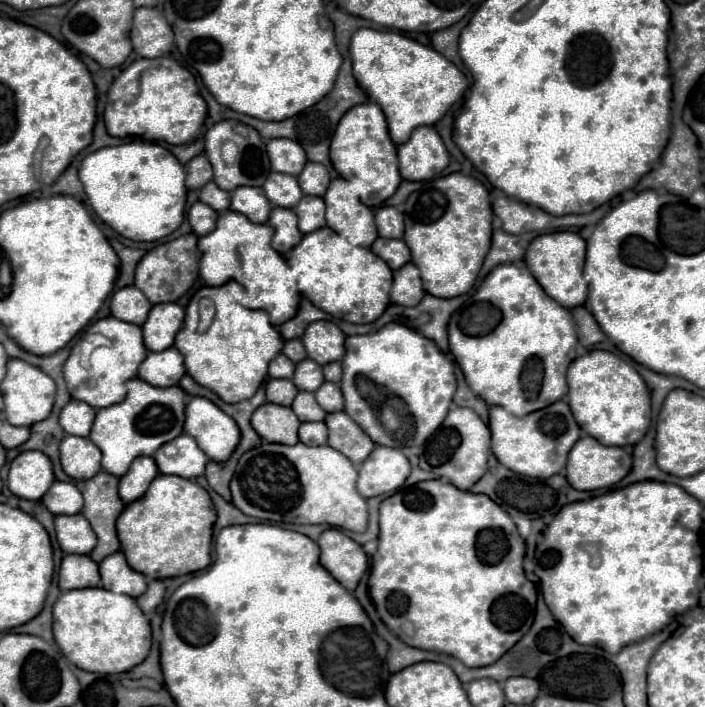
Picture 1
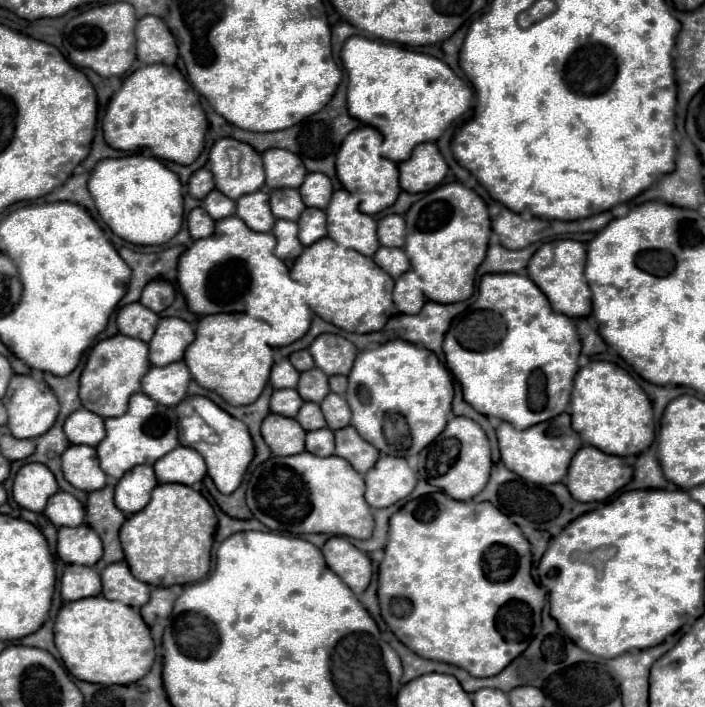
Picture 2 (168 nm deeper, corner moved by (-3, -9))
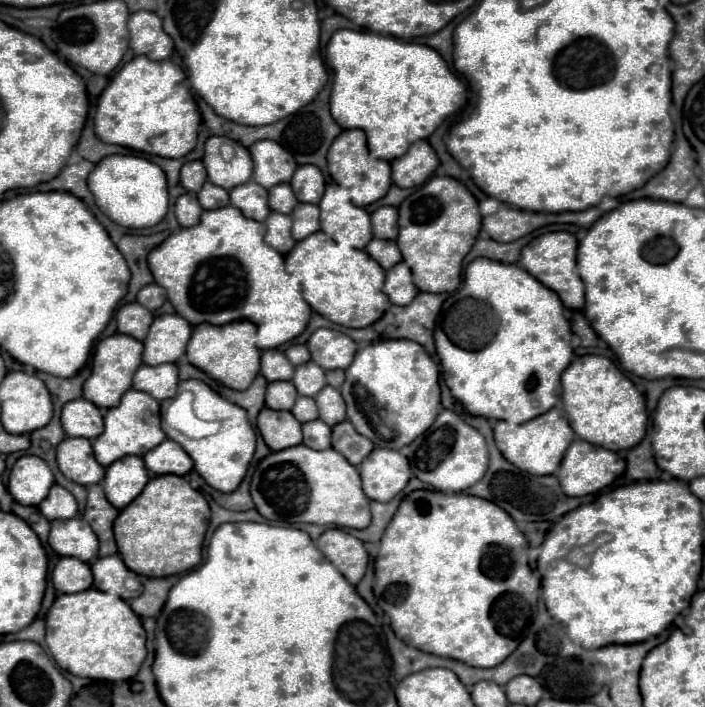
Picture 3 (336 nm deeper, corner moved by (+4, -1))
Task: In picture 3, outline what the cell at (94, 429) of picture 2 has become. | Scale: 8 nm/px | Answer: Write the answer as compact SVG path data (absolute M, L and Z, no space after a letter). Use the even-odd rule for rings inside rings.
M75 398L63 406L61 426L67 436L91 440L103 430L103 412L91 402L85 402L85 398Z

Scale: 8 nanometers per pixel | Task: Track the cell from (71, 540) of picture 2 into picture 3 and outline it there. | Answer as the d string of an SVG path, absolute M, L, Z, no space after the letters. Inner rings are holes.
M81 518L69 520L53 520L49 546L59 552L59 556L73 556L83 562L89 562L97 556L97 536L93 534L91 526Z

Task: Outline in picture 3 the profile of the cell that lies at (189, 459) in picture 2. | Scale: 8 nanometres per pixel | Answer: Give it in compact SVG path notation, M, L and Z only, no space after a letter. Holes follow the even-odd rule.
M173 440L161 442L161 446L149 450L149 454L143 456L145 466L153 474L177 474L185 476L193 468L193 460L189 454Z

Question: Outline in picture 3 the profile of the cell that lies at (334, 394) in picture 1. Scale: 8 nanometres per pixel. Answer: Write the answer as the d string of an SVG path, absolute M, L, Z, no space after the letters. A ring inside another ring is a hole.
M325 386L317 396L315 396L317 408L319 408L319 418L329 424L335 426L337 422L345 420L345 400L341 398L339 390L333 386Z

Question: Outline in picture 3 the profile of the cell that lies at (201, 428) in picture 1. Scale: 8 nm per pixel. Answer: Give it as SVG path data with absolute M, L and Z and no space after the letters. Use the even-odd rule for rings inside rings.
M185 380L179 384L179 392L183 390L191 390L195 394L195 400L193 400L193 410L199 418L203 420L219 420L221 422L221 430L209 438L201 438L201 440L193 440L193 438L187 438L185 434L179 434L177 430L169 430L169 428L163 428L167 438L179 442L183 446L183 450L193 458L195 462L195 470L201 474L201 478L213 486L215 490L219 492L233 492L239 482L243 480L245 472L247 472L247 466L253 458L253 452L255 452L255 432L247 420L247 414L245 410L241 410L239 406L233 406L231 402L223 400L219 394L215 394L205 382L201 380Z

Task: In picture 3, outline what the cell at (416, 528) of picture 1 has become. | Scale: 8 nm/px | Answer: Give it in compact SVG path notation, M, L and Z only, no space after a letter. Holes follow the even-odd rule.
M415 490L411 494L407 494L395 516L391 518L383 540L381 540L381 548L379 548L379 556L375 560L375 598L379 608L391 618L391 628L395 632L395 636L399 640L403 640L405 644L435 654L435 656L445 656L445 658L455 658L461 660L469 666L475 668L493 668L497 664L501 664L517 646L519 642L525 638L527 634L527 618L523 618L523 606L525 606L525 616L527 616L527 606L531 604L531 600L527 600L527 596L533 596L533 608L537 606L537 598L539 598L539 580L527 580L527 540L525 536L517 530L513 518L509 518L509 514L505 514L503 508L499 508L497 504L485 500L485 498L477 498L477 496L467 496L467 494L441 494L441 492L433 492L433 490Z

